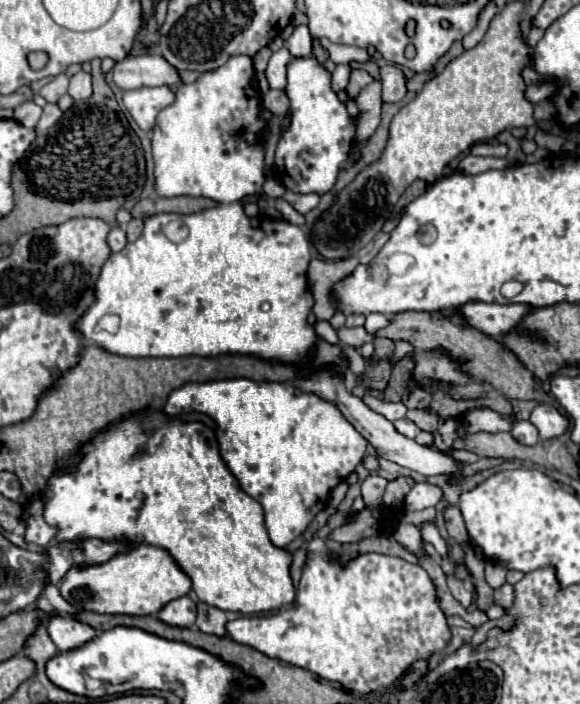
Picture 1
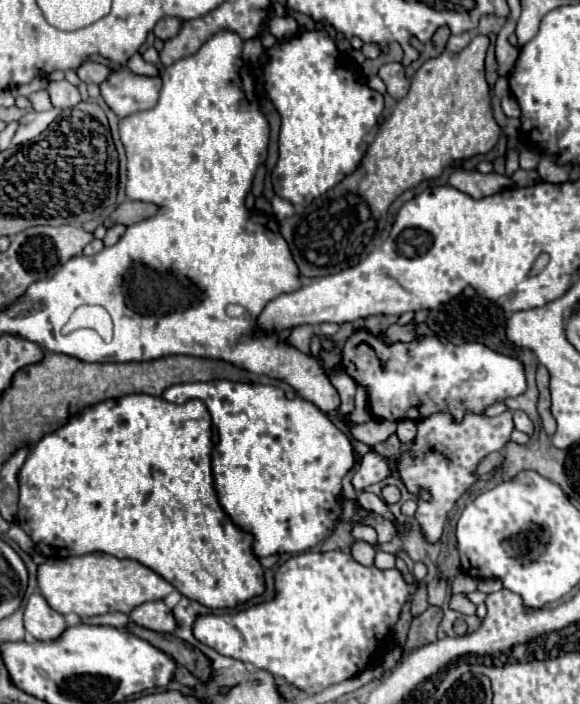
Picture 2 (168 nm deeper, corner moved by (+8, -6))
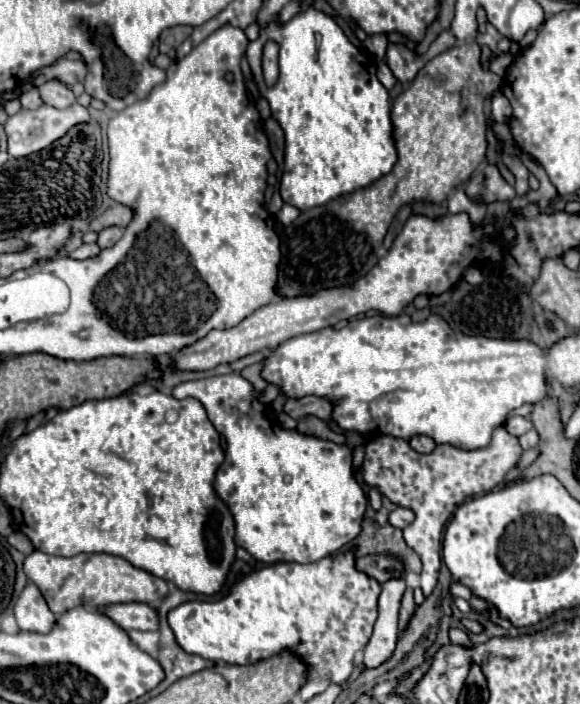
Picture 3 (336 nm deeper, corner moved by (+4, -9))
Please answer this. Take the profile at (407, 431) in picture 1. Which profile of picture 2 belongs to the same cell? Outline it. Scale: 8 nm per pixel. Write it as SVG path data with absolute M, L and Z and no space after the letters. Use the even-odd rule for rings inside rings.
M402 420L402 422L398 422L398 438L400 438L400 442L414 440L416 432L418 432L418 426L416 426L414 420Z

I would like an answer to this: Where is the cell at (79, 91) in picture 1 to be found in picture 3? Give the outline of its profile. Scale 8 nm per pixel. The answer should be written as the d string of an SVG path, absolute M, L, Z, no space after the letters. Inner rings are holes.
M48 81L40 87L40 97L46 105L52 105L56 109L66 109L70 107L72 103L76 103L76 97L74 93L62 85L62 83L56 83L56 81Z

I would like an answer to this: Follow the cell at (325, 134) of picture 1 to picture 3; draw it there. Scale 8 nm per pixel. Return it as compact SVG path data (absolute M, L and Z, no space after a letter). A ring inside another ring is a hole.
M308 9L302 15L292 17L288 23L278 25L272 21L266 29L260 29L260 37L248 45L246 57L252 67L254 79L258 83L260 93L268 99L274 119L280 123L286 135L286 153L284 153L284 175L280 181L280 195L286 203L298 207L300 211L318 207L336 199L344 193L352 193L354 189L370 185L378 177L386 175L394 161L396 149L392 141L390 129L390 97L384 85L376 79L376 63L374 57L368 53L360 53L344 35L344 31L336 25L332 17L326 17L314 9ZM322 35L320 43L310 43L314 47L304 47L304 37ZM266 41L276 41L280 45L280 77L274 87L264 83L262 75L262 47Z

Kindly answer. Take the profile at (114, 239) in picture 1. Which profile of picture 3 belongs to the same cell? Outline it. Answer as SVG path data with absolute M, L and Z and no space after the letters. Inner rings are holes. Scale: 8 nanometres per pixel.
M96 243L90 245L82 245L78 249L74 249L72 253L68 253L72 259L88 259L88 257L96 257L100 253L100 247Z

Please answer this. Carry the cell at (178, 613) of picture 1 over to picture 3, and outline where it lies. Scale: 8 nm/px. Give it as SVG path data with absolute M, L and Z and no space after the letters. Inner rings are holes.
M118 603L106 607L104 613L126 631L158 631L160 627L158 611L146 603Z

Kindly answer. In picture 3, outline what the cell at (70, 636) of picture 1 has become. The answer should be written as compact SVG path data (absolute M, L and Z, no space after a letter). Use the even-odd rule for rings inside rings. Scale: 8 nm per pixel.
M28 583L22 595L18 597L14 615L22 631L50 633L50 629L54 629L56 625L56 615L50 613L50 607L46 605L40 589L34 583Z

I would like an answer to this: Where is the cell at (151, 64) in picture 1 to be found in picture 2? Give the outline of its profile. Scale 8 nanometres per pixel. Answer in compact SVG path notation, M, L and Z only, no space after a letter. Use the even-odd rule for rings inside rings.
M84 62L80 68L76 68L76 74L78 74L78 78L80 78L82 82L86 82L86 84L90 84L90 82L100 84L102 80L108 78L110 68L104 66L104 64L96 64L96 62Z

